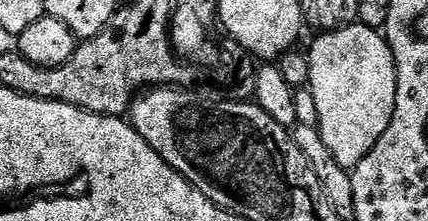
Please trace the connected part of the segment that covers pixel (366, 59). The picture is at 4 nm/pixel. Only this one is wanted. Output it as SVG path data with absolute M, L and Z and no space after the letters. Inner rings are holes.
M361 25L342 27L338 31L327 31L319 34L317 38L318 40L311 45L310 51L308 50L308 58L310 60L310 82L308 86L312 97L316 101L317 129L324 141L324 145L328 147L328 153L332 153L332 157L336 157L338 164L347 169L354 169L357 168L360 161L364 161L364 157L370 155L370 150L376 145L376 141L380 141L384 129L388 129L388 125L394 116L394 106L396 105L396 65L392 57L392 49L386 43L385 34L381 30L374 30Z

